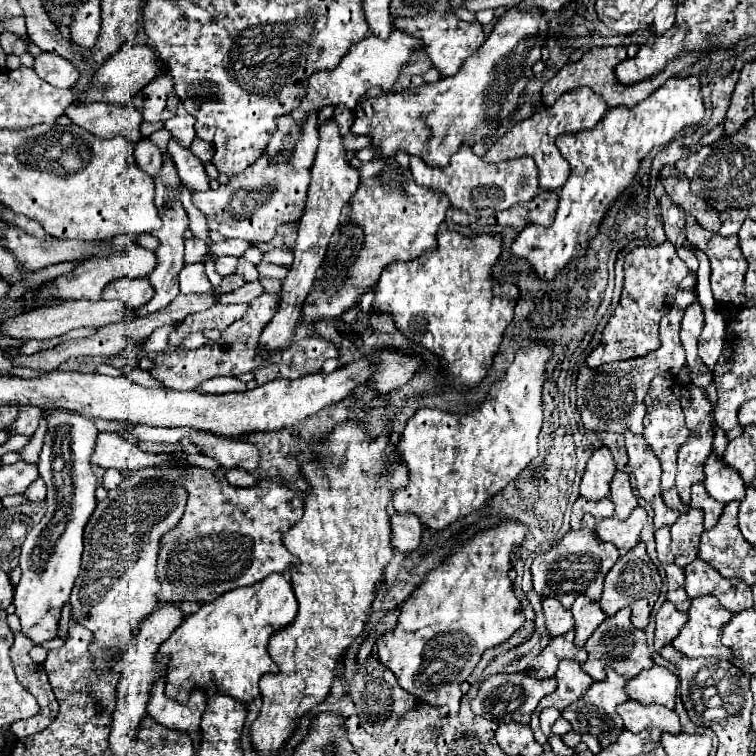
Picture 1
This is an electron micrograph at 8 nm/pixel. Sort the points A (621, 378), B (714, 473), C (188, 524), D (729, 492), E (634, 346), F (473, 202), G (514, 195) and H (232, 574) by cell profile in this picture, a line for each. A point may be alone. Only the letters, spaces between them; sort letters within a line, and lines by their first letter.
A
B D
C H
E
F G

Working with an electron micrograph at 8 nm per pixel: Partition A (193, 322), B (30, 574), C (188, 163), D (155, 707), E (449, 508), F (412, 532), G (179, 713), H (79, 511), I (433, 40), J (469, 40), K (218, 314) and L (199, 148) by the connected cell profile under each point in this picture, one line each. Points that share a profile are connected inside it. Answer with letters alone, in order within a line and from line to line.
A K
B H
C
D G
E
F
I J
L

